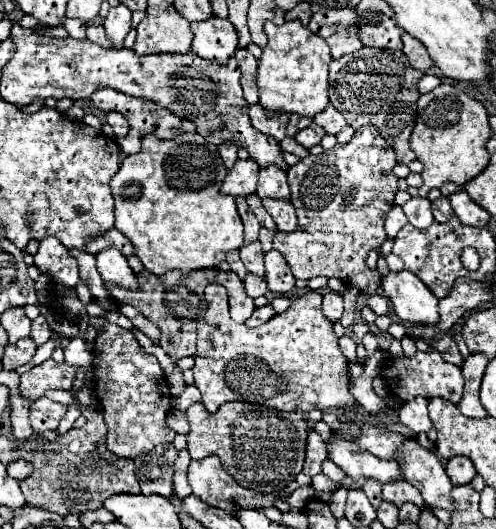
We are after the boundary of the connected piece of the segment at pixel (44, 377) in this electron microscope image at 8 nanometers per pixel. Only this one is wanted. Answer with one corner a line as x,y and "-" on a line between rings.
46,359
44,363
32,367
20,377
20,389
24,397
36,401
48,389
72,389
76,379
76,367
68,363
56,363
54,359

